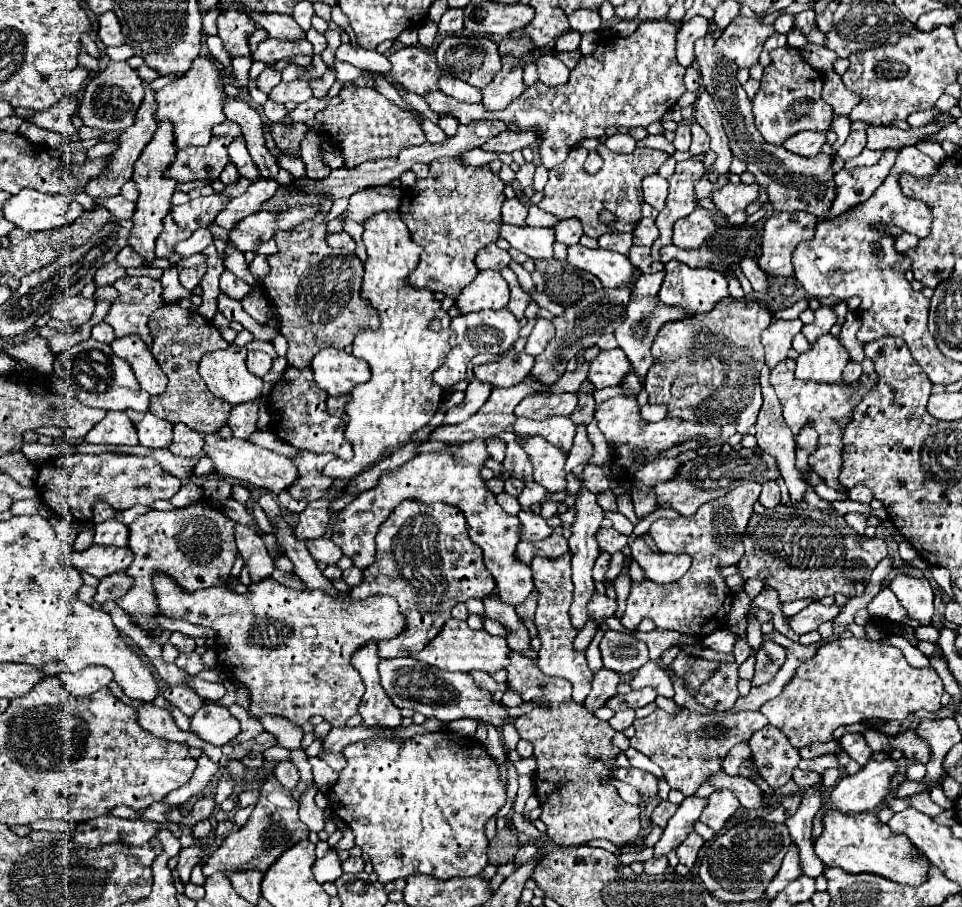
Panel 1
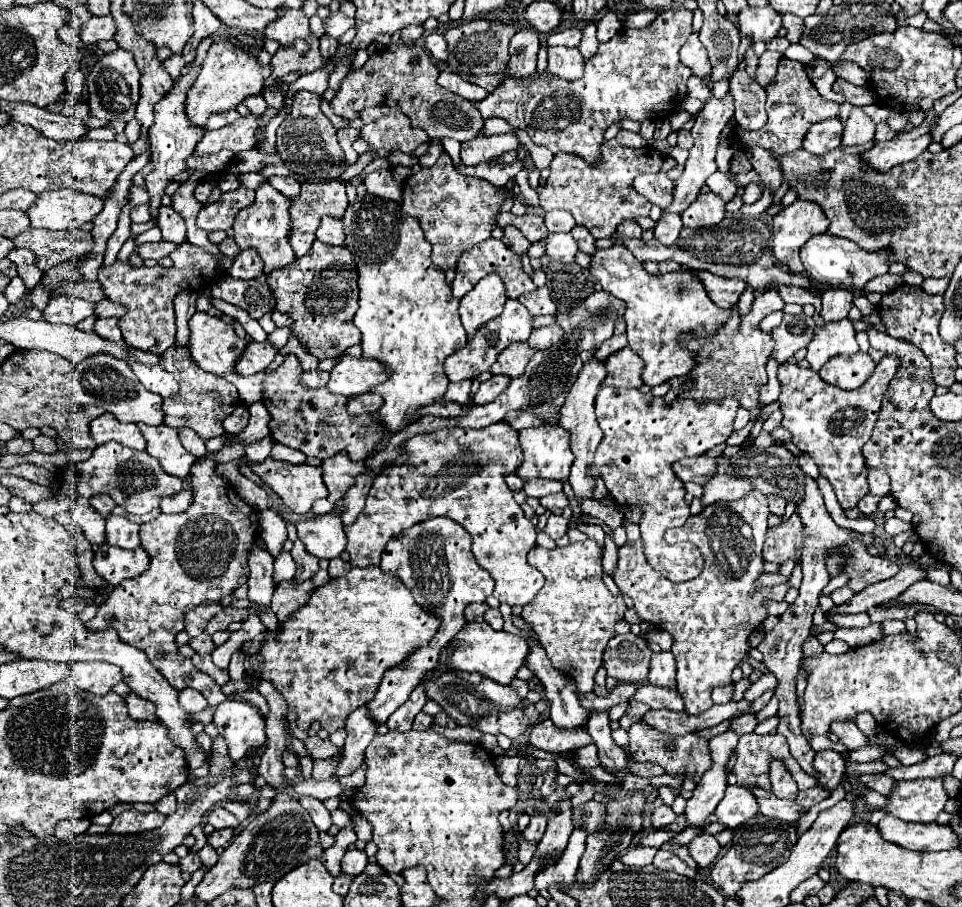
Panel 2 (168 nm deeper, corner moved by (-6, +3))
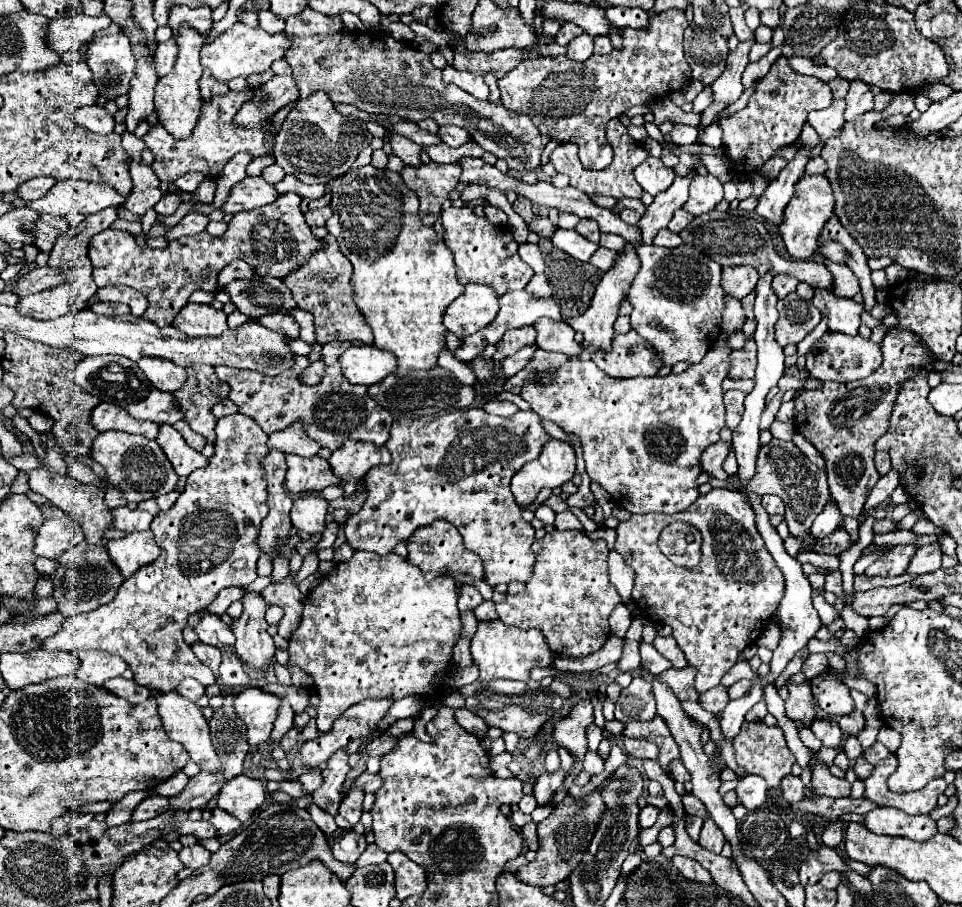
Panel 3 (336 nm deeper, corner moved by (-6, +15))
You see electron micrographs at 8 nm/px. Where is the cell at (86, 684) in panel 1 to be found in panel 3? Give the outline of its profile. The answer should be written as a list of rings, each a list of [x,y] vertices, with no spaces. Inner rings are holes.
[[[80,650],[76,652],[76,656],[80,658],[78,678],[94,686],[102,686],[106,680],[122,676],[122,672],[128,668],[128,664],[116,654],[106,654],[98,650]]]

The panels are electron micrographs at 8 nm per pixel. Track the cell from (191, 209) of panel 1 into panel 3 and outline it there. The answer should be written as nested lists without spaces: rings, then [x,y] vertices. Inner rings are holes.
[[[244,178],[232,186],[228,200],[220,206],[224,214],[236,214],[240,210],[252,210],[276,200],[278,192],[264,178]]]

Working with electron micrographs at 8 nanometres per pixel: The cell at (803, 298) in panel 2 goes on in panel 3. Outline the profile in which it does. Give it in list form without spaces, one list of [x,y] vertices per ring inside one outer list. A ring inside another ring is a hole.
[[[824,288],[814,290],[812,304],[828,318],[828,332],[842,332],[846,336],[858,334],[860,314],[864,310],[862,304],[856,304],[854,300],[840,300]]]

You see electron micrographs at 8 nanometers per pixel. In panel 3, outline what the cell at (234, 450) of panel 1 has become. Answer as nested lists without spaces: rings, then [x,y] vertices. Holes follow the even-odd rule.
[[[286,454],[286,462],[286,488],[294,494],[308,490],[320,492],[330,484],[340,484],[340,480],[336,480],[336,476],[332,474],[328,462],[320,456],[302,458],[296,454]]]

